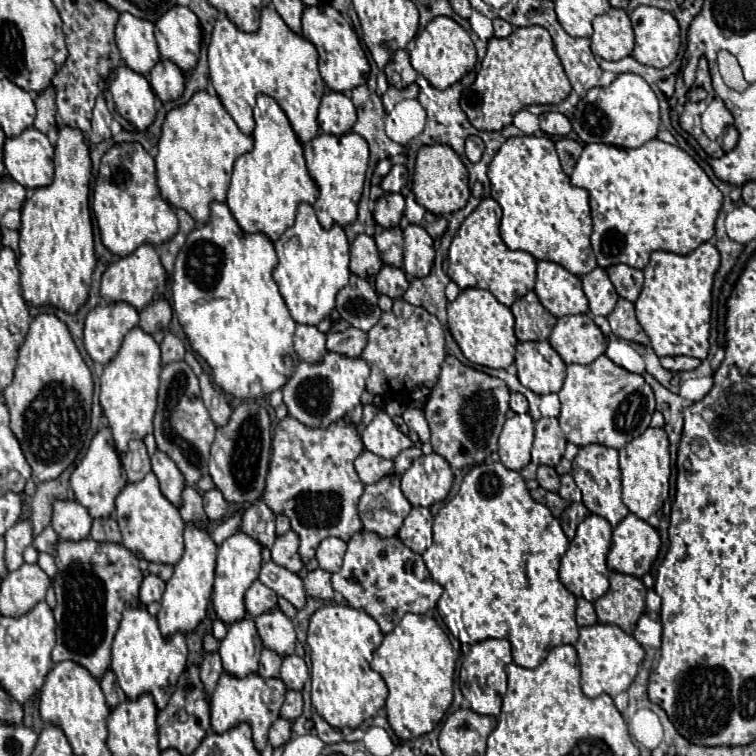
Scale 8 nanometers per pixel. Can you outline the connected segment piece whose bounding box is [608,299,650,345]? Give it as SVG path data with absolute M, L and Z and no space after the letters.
M618 299L616 309L608 315L608 323L612 327L612 333L620 339L642 343L642 345L650 343L648 335L642 331L640 323L634 315L634 303L630 303L626 299Z

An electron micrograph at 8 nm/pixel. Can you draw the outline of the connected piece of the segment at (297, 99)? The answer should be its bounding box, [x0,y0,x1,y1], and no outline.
[208,9,326,143]

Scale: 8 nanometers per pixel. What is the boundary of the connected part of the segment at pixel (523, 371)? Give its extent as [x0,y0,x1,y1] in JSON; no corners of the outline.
[516,341,566,395]

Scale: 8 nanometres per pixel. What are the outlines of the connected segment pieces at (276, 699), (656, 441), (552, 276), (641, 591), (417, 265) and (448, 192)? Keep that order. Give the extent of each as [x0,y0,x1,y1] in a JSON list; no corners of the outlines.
[[210,673,286,751],[619,427,670,521],[536,261,588,315],[594,573,646,635],[404,225,434,277],[411,145,470,215]]

